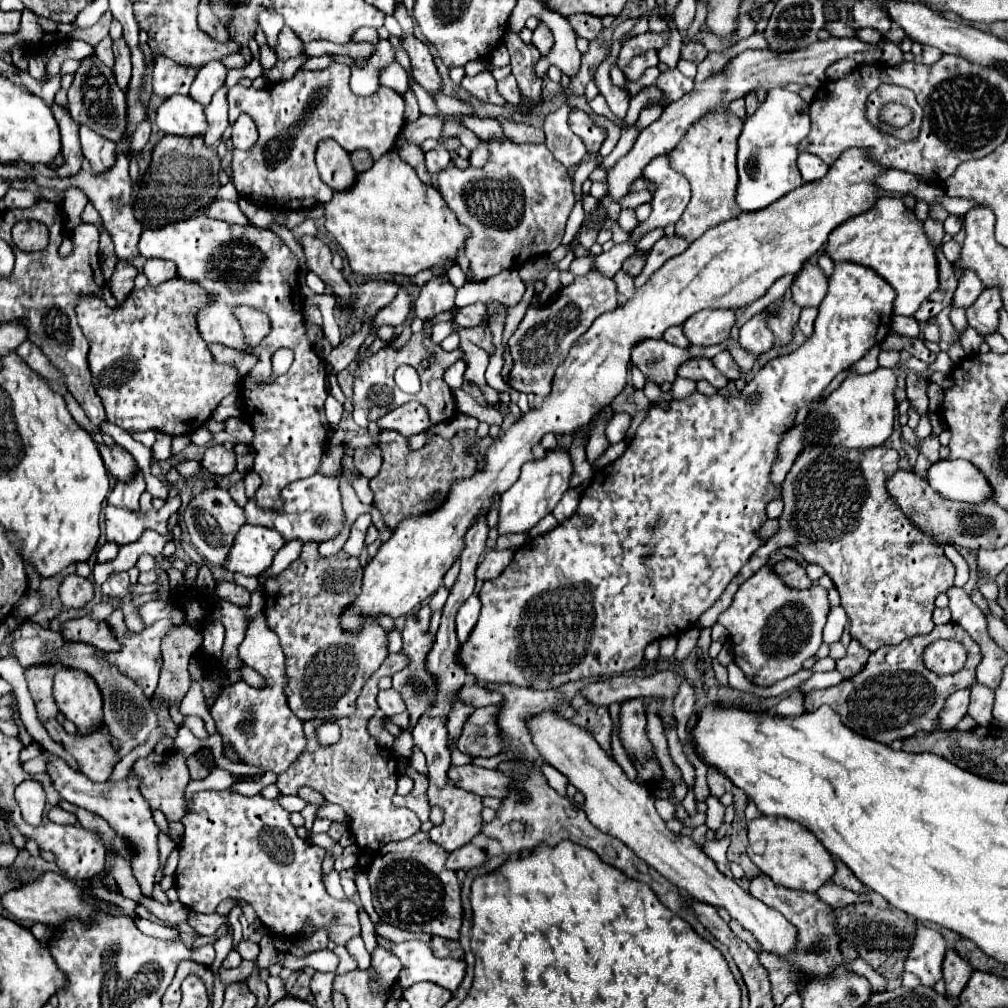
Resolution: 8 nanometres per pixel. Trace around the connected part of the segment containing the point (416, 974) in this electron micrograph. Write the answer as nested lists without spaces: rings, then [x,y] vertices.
[[[380,939],[378,941],[382,947],[386,947],[388,951],[394,951],[394,955],[402,961],[402,971],[400,971],[400,977],[398,977],[398,987],[400,989],[408,989],[410,985],[414,983],[420,983],[420,981],[430,981],[430,983],[436,983],[448,991],[456,991],[466,975],[466,963],[464,961],[458,961],[458,959],[438,959],[434,957],[432,949],[422,943],[422,941],[406,941],[406,943],[388,943],[386,939]]]

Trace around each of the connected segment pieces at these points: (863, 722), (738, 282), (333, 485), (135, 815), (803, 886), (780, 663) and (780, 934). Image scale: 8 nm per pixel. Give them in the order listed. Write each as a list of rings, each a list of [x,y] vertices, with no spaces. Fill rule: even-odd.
[[[950,621],[946,625],[936,625],[932,635],[918,635],[914,639],[904,639],[900,645],[886,645],[874,651],[866,667],[854,677],[842,681],[840,685],[806,693],[804,707],[806,711],[816,711],[820,705],[826,703],[840,715],[842,723],[858,735],[890,745],[894,739],[906,739],[916,735],[918,731],[934,731],[944,701],[954,691],[968,689],[976,683],[976,667],[980,661],[982,653],[978,643],[958,623]],[[940,639],[954,639],[966,647],[966,665],[952,675],[936,675],[924,665],[922,659],[928,641]]]
[[[846,151],[818,183],[804,183],[762,211],[738,215],[708,229],[692,241],[682,255],[668,259],[636,289],[624,303],[624,315],[612,315],[610,311],[594,319],[590,329],[570,347],[564,363],[558,365],[550,395],[540,407],[532,407],[512,423],[510,429],[488,447],[484,467],[468,479],[456,479],[446,501],[436,511],[398,523],[392,537],[382,543],[374,559],[366,565],[362,593],[356,603],[344,611],[342,625],[356,633],[364,617],[378,619],[378,613],[386,613],[398,619],[432,597],[442,585],[444,573],[458,561],[466,531],[492,511],[494,495],[502,495],[516,483],[520,467],[536,461],[532,447],[538,445],[546,433],[554,433],[556,437],[574,435],[626,387],[632,347],[646,339],[662,339],[668,327],[682,325],[700,309],[746,307],[764,297],[780,277],[788,273],[796,275],[840,223],[874,205],[880,197],[878,187],[874,187],[878,173],[884,171],[866,159],[866,151]]]
[[[250,471],[244,481],[246,481],[246,495],[248,495],[248,503],[244,505],[244,511],[246,511],[248,523],[276,529],[278,533],[284,535],[286,541],[300,537],[304,543],[308,543],[308,541],[322,543],[322,541],[332,539],[342,527],[340,525],[342,523],[342,505],[340,505],[340,489],[338,489],[336,477],[326,477],[326,475],[314,473],[312,477],[290,483],[282,491],[284,507],[280,513],[278,511],[266,511],[266,509],[258,507],[258,503],[254,501],[254,493],[256,493],[254,481],[260,481],[260,477],[254,471]]]
[[[42,749],[42,755],[46,755],[46,773],[50,775],[54,789],[60,793],[60,797],[64,801],[70,801],[78,807],[84,807],[88,811],[102,815],[118,831],[118,835],[122,835],[126,841],[132,843],[132,847],[134,847],[134,859],[132,859],[134,877],[138,879],[142,893],[146,897],[150,897],[152,887],[154,887],[154,873],[158,871],[158,845],[156,845],[158,843],[158,827],[152,819],[150,805],[146,803],[146,799],[140,793],[140,777],[134,773],[134,769],[130,769],[128,777],[124,777],[120,781],[94,783],[84,773],[70,769],[66,765],[66,761],[50,755],[48,751]]]
[[[758,817],[748,821],[748,857],[752,863],[768,875],[776,885],[788,887],[792,891],[818,891],[824,883],[834,875],[832,855],[818,843],[814,835],[810,835],[804,827],[796,823],[788,823],[788,819],[778,817]]]
[[[764,565],[754,577],[740,585],[732,605],[720,615],[720,623],[730,633],[732,653],[736,653],[734,663],[750,683],[768,687],[800,671],[802,663],[818,653],[828,611],[826,589],[812,585],[794,591],[774,575],[770,565]],[[782,607],[788,607],[788,613],[780,613]]]
[[[550,711],[532,717],[528,725],[532,731],[534,745],[538,747],[544,761],[564,773],[570,783],[576,785],[580,793],[584,793],[586,801],[582,809],[594,827],[622,841],[662,877],[674,883],[682,893],[688,893],[698,901],[710,903],[716,909],[728,909],[732,919],[740,921],[744,929],[748,929],[762,943],[764,951],[786,957],[794,949],[794,925],[790,925],[782,913],[750,897],[750,893],[746,893],[734,879],[722,875],[716,869],[714,861],[690,837],[682,837],[680,833],[668,831],[654,807],[652,791],[648,791],[648,787],[628,781],[622,767],[614,759],[610,759],[602,751],[602,747],[598,747],[598,743],[594,743],[590,731],[574,727],[574,723],[562,719],[560,713]]]

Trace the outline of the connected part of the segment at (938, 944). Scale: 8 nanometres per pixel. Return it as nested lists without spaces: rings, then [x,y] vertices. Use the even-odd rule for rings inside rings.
[[[918,923],[918,939],[906,961],[906,971],[920,977],[924,987],[934,987],[942,981],[942,961],[944,961],[946,941],[944,937],[930,927]]]

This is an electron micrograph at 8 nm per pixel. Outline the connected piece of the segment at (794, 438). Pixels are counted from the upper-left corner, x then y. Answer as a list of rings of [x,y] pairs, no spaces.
[[[804,425],[792,427],[784,433],[784,437],[778,443],[778,449],[776,449],[778,459],[774,461],[772,471],[770,471],[772,487],[778,487],[782,483],[782,479],[786,477],[786,473],[790,471],[794,459],[798,457],[798,451],[802,449],[802,439],[804,439]]]

